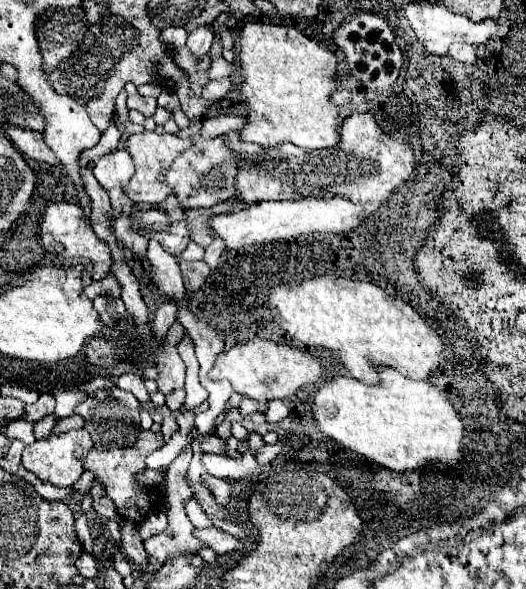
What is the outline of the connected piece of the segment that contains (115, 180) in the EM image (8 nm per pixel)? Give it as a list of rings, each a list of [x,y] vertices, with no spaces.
[[[121,148],[121,150],[115,150],[113,154],[101,156],[93,166],[93,174],[97,182],[103,186],[103,190],[107,190],[111,198],[113,214],[117,218],[121,214],[127,214],[129,208],[133,206],[133,202],[129,202],[129,198],[125,198],[125,192],[123,192],[123,186],[133,176],[133,160],[129,158],[129,152]]]

